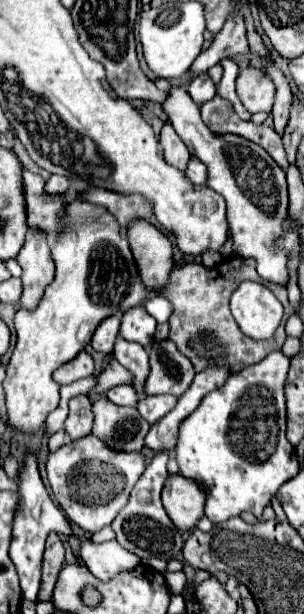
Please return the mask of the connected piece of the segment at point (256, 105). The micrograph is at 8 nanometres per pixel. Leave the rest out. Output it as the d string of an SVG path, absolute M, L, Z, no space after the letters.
M243 68L237 76L237 94L249 112L267 112L273 108L275 84L261 68Z

